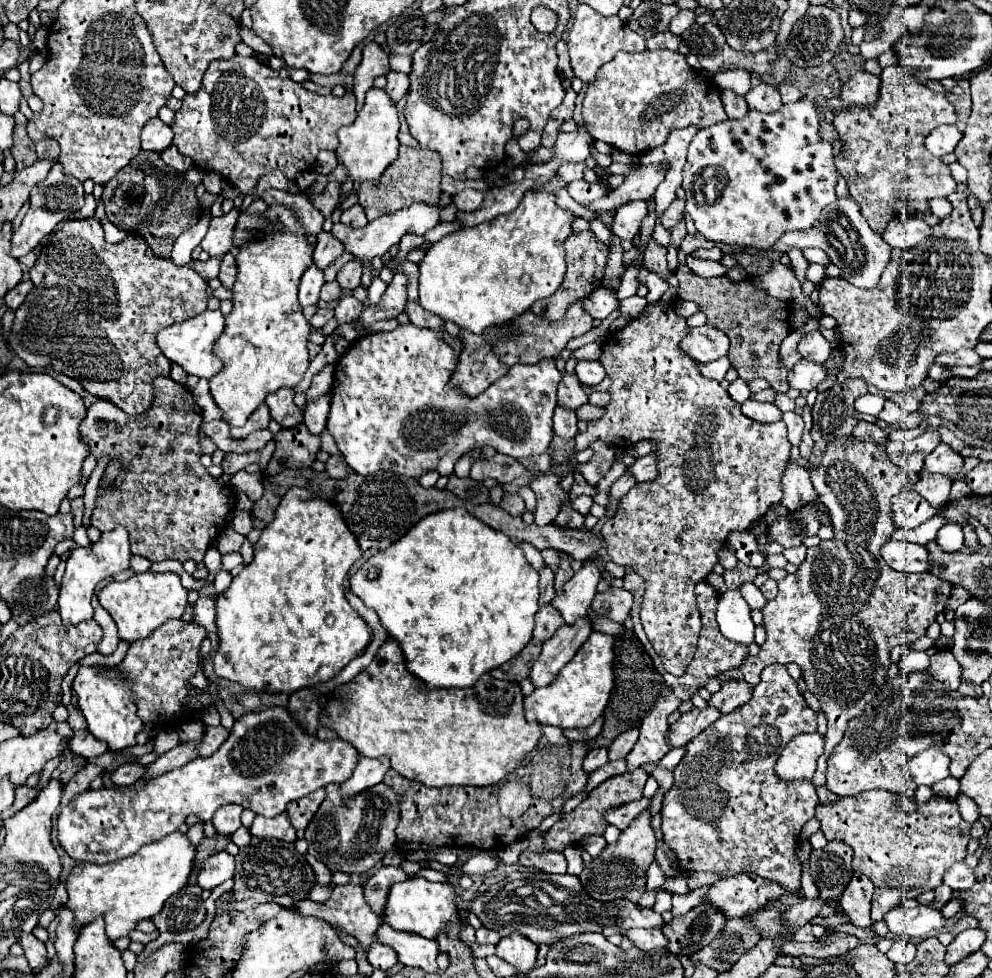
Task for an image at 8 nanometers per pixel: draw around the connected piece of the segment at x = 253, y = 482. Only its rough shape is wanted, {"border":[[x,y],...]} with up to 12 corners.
{"border":[[240,471],[230,485],[252,501],[262,497],[262,473]]}

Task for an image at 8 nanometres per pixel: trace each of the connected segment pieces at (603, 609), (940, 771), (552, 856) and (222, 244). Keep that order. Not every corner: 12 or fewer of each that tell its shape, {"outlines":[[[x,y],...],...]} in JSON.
{"outlines":[[[610,587],[596,593],[592,607],[616,623],[624,623],[632,593]],[[942,747],[916,753],[908,773],[918,785],[946,779],[950,757]],[[522,851],[520,865],[566,873],[562,853]],[[236,215],[210,221],[202,249],[214,255],[232,251]]]}

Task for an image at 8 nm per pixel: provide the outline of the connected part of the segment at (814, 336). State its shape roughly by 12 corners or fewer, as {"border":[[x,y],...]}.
{"border":[[820,331],[806,333],[798,351],[806,359],[824,363],[832,345]]}

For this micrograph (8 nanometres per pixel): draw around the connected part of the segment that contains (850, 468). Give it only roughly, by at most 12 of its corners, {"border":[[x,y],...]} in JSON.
{"border":[[841,437],[800,457],[834,537],[778,581],[740,665],[796,663],[828,719],[824,755],[952,587],[882,561],[890,497],[914,477]]}

